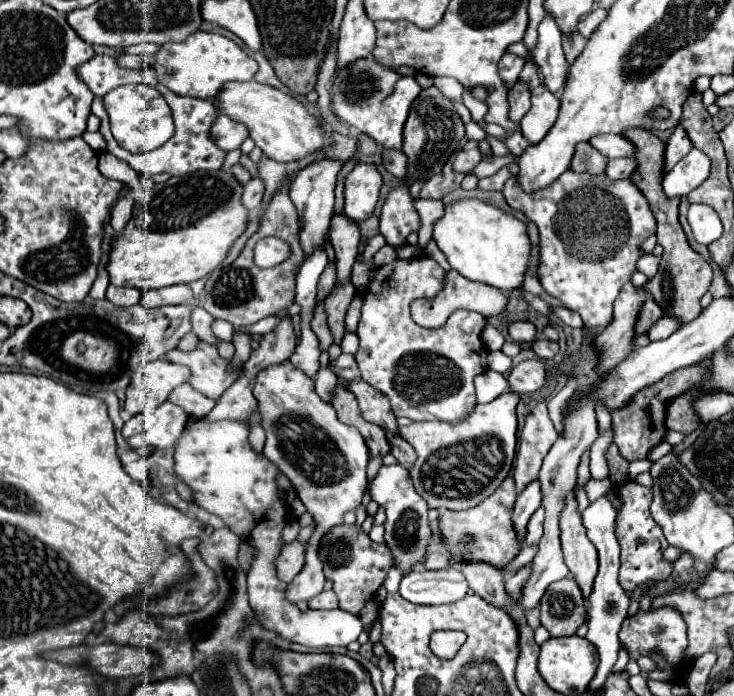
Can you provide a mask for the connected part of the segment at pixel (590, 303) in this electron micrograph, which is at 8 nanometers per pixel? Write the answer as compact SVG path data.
M568 169L566 173L562 173L552 185L548 185L548 187L544 187L544 189L538 189L538 191L532 191L532 193L524 193L524 191L520 189L518 179L512 177L512 179L506 181L502 193L504 193L504 197L506 197L506 201L508 201L508 205L510 205L512 209L522 211L530 221L534 221L534 223L538 225L538 231L540 231L540 267L538 267L538 275L540 275L542 287L544 287L552 297L560 299L560 301L564 303L564 307L568 307L568 309L580 313L580 317L582 317L582 321L584 321L586 327L606 327L606 325L610 325L610 323L612 323L614 299L618 297L622 285L624 285L626 281L630 281L632 271L636 269L636 261L642 257L642 251L638 249L638 245L640 245L646 237L650 237L650 235L656 233L656 217L654 217L654 213L652 213L652 209L650 209L650 205L648 205L648 199L644 197L644 193L640 193L640 189L636 189L636 185L634 185L632 179L612 181L612 179L606 177L606 175L576 173L576 171L572 171L572 169Z

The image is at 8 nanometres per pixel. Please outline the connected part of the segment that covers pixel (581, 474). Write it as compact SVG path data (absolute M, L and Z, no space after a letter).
M590 449L584 451L582 459L580 459L580 465L578 465L578 481L576 481L576 487L574 487L574 495L586 485L586 481L590 479L590 471L588 471L588 455L590 455Z

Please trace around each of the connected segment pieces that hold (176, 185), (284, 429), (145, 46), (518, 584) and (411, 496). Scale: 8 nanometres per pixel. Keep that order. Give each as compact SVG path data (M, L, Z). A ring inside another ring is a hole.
M224 169L216 173L196 173L182 181L170 177L164 183L156 183L152 191L140 193L124 235L112 243L108 263L110 283L148 291L192 283L210 275L248 227L248 211L244 211L240 201L242 193L244 187L240 181ZM206 209L210 209L210 213L206 213Z
M290 361L270 365L258 373L254 385L254 397L260 403L262 427L266 431L264 455L278 465L278 469L290 479L298 499L306 505L316 521L316 531L306 551L306 565L300 575L286 587L288 601L310 601L324 589L324 565L318 559L320 537L334 525L342 523L346 511L360 505L366 491L366 465L368 447L358 429L352 429L336 419L332 405L324 403L316 391L314 381L300 373Z
M143 43L143 44L138 44L136 47L130 47L130 49L124 49L126 53L128 54L135 54L135 55L140 55L140 54L156 54L160 49L160 46L151 44L151 43Z
M526 565L520 571L516 571L514 575L506 577L506 593L508 593L508 597L520 597L522 589L524 589L524 581L528 581L528 577L530 577L530 569L532 567Z
M384 465L370 485L370 495L378 505L386 507L386 543L394 559L394 567L400 569L402 575L408 575L414 569L424 567L426 547L432 541L432 529L428 523L428 505L426 501L412 489L412 479L402 465Z

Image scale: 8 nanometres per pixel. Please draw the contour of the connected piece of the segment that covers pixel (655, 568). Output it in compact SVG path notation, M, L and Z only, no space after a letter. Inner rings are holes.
M628 481L618 487L618 495L624 503L624 507L618 513L616 519L616 537L622 547L622 565L620 565L620 585L626 591L632 591L644 581L658 581L666 579L672 573L672 563L662 559L662 551L668 547L666 537L662 535L660 525L656 525L650 517L650 503L652 503L652 491L648 487L642 487L634 481ZM642 541L642 543L638 543Z

